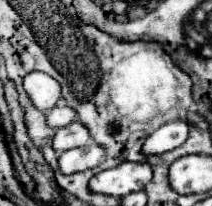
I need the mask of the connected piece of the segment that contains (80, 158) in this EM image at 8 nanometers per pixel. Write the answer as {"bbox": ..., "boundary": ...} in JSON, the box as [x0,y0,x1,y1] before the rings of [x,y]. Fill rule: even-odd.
{"bbox":[58,143,106,175],"boundary":[[[90,143],[86,147],[64,151],[58,159],[58,165],[60,165],[60,171],[66,173],[66,175],[78,173],[78,171],[84,171],[84,169],[96,167],[104,159],[104,153],[106,151],[98,143]]]}

